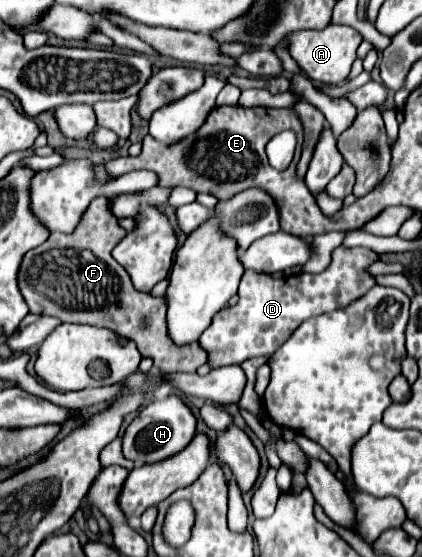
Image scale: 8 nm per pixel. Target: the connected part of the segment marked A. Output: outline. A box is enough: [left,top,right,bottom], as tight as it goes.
[287,24,363,84]

